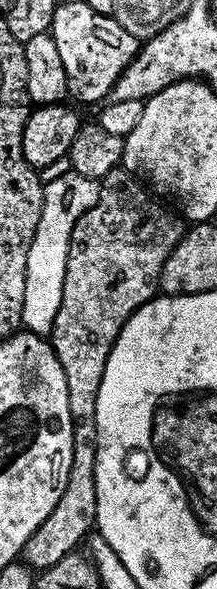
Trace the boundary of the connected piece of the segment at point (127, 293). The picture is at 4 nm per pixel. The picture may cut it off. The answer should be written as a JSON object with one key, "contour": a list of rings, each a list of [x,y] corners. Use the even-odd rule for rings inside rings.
{"contour":[[[124,166],[116,167],[111,173],[107,173],[104,179],[100,180],[100,185],[99,201],[95,201],[95,205],[91,205],[91,209],[87,209],[87,213],[83,213],[83,217],[79,217],[79,221],[75,221],[75,229],[71,229],[71,241],[69,242],[69,252],[67,253],[67,269],[65,270],[65,276],[63,277],[63,301],[59,301],[59,313],[55,313],[53,328],[51,329],[49,336],[47,336],[49,342],[53,345],[55,357],[59,357],[59,365],[63,365],[63,373],[67,377],[67,405],[71,409],[73,452],[71,453],[71,473],[67,477],[67,485],[63,489],[63,497],[57,502],[55,509],[51,509],[47,521],[43,521],[43,525],[39,525],[39,529],[35,529],[35,533],[31,533],[31,537],[25,543],[25,550],[23,552],[24,562],[32,567],[34,572],[37,573],[47,570],[48,567],[55,565],[63,557],[70,555],[72,551],[78,550],[78,548],[86,542],[90,532],[94,530],[97,522],[97,498],[95,497],[97,422],[95,421],[95,405],[99,401],[99,385],[103,385],[103,369],[107,369],[107,357],[111,353],[111,349],[115,345],[119,333],[125,328],[127,320],[133,316],[138,307],[148,303],[150,299],[158,294],[159,284],[161,283],[161,270],[165,267],[165,258],[167,258],[170,251],[175,249],[175,245],[181,240],[182,235],[184,235],[187,230],[182,216],[178,214],[176,210],[173,210],[174,212],[168,211],[168,209],[160,203],[160,201],[162,202],[160,198],[157,198],[158,200],[152,199],[152,197],[144,191],[146,188],[138,182],[130,171],[125,170]]]}

